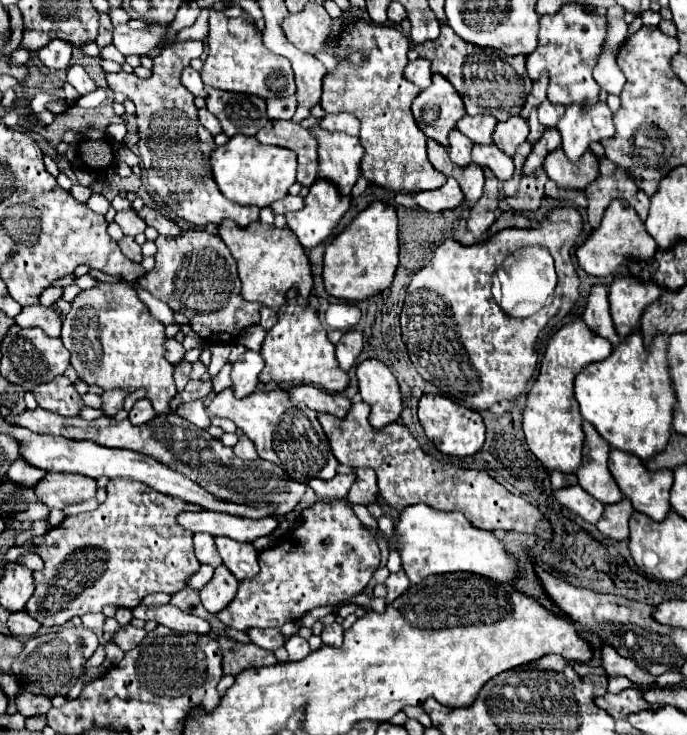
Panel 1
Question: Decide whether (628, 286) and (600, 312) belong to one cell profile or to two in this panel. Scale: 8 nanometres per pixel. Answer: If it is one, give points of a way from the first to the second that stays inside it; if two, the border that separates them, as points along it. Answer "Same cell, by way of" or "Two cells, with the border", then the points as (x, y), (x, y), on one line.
Two cells, with the border (608, 289), (608, 301), (612, 321), (614, 322), (614, 327), (616, 328), (616, 331), (618, 332), (618, 335), (621, 338)

